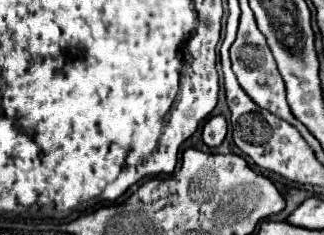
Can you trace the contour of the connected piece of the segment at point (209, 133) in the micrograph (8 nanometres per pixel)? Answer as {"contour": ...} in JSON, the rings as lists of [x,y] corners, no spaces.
{"contour":[[[212,116],[206,124],[204,124],[204,130],[202,130],[202,140],[210,146],[210,148],[216,148],[224,142],[224,136],[226,136],[226,120],[224,116]]]}

